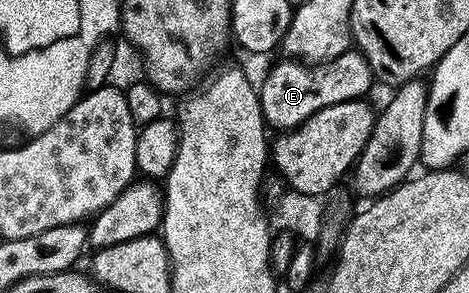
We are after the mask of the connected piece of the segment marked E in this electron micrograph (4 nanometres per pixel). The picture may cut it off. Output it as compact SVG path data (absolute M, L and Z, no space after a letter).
M348 51L337 55L337 59L329 59L328 61L320 61L315 63L304 63L298 59L282 59L263 77L263 82L258 82L257 92L259 94L259 102L261 103L261 111L263 119L268 126L275 131L290 131L298 129L305 123L305 119L309 119L317 111L321 111L325 107L333 107L333 103L345 103L346 101L358 101L366 98L367 92L373 86L373 78L369 63L358 51Z

